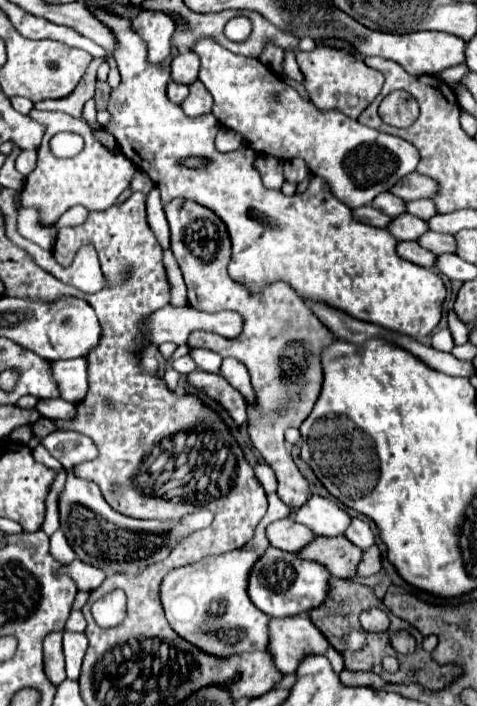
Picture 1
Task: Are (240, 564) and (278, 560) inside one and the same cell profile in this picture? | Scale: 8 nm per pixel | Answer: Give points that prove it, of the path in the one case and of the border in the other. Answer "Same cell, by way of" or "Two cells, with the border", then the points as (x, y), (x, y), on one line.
Two cells, with the border (254, 603), (247, 595), (248, 576), (250, 576), (251, 569), (254, 568), (254, 564), (259, 560), (259, 557), (270, 546)

